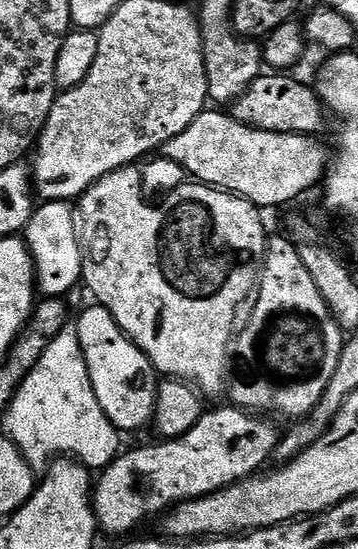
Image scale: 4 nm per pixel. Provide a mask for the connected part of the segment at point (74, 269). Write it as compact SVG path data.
M48 202L36 205L27 229L25 241L35 260L35 280L40 295L63 298L83 277L83 248L77 214L67 202Z

